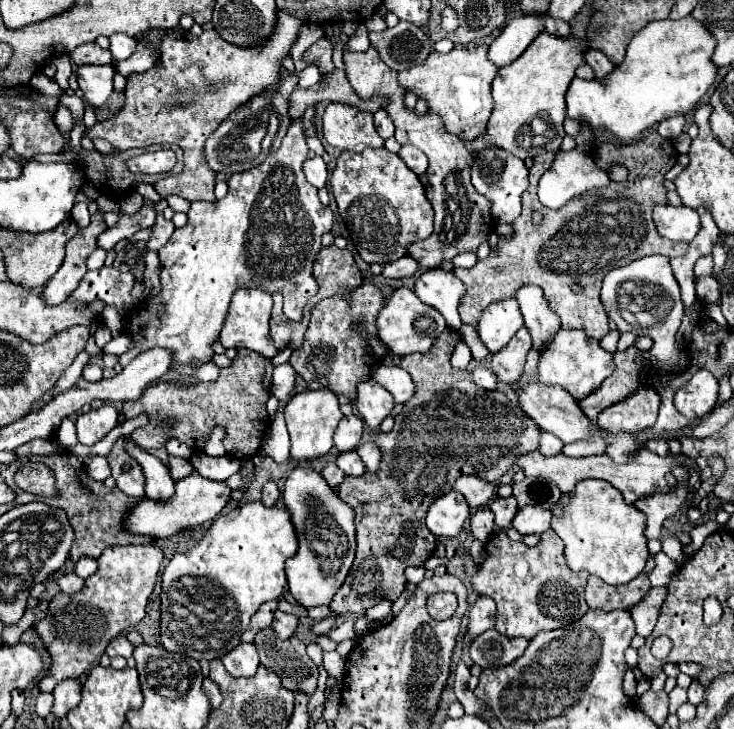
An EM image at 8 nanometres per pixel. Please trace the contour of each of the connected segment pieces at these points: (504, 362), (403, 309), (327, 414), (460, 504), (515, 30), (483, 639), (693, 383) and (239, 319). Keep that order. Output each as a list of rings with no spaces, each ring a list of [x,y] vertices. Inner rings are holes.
[[[526,328],[518,330],[514,334],[514,338],[492,356],[492,372],[496,374],[498,382],[510,384],[514,386],[522,372],[524,372],[524,362],[526,362],[526,354],[532,348],[532,338],[528,334]]]
[[[408,288],[394,290],[388,304],[380,310],[376,324],[378,324],[378,338],[392,350],[392,354],[398,354],[398,356],[430,350],[434,338],[442,334],[442,330],[446,330],[446,322],[442,314],[438,314],[438,310],[434,310],[432,306],[422,304],[416,298],[416,294]]]
[[[326,388],[294,394],[294,398],[288,402],[284,414],[286,414],[286,428],[290,434],[290,444],[292,444],[290,458],[300,460],[300,462],[310,460],[310,458],[320,458],[330,452],[330,448],[334,446],[334,442],[332,442],[334,430],[338,428],[338,424],[344,416],[340,412],[340,402],[338,402],[336,394],[332,394]]]
[[[452,490],[430,506],[426,514],[426,526],[438,538],[454,538],[460,534],[468,516],[470,508],[466,506],[466,500],[462,494]]]
[[[520,16],[510,20],[502,34],[488,46],[490,62],[496,68],[508,66],[532,44],[540,32],[544,32],[544,22],[540,16]]]
[[[486,630],[474,638],[470,646],[470,658],[480,668],[502,668],[524,654],[528,646],[526,638],[508,638],[498,630]]]
[[[706,368],[698,370],[682,388],[676,390],[674,406],[686,418],[708,414],[718,402],[718,380]]]
[[[248,288],[248,290],[236,290],[228,308],[228,316],[224,320],[224,328],[220,332],[220,342],[224,348],[248,348],[254,350],[266,358],[274,358],[278,354],[270,332],[268,332],[268,320],[272,310],[272,296],[264,290]]]

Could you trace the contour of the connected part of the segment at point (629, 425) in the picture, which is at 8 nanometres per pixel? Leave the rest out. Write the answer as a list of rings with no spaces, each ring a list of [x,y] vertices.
[[[642,384],[636,394],[610,406],[598,416],[602,430],[606,432],[638,432],[656,424],[660,398],[652,386]]]

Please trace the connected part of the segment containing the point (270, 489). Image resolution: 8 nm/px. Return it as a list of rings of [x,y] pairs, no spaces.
[[[268,480],[262,488],[262,502],[266,502],[266,506],[274,506],[278,504],[278,500],[280,500],[280,490],[274,480]]]

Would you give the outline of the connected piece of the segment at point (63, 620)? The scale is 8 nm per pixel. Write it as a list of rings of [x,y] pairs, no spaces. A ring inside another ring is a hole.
[[[150,544],[108,546],[98,562],[94,576],[86,578],[78,594],[58,592],[46,610],[46,618],[34,624],[38,638],[44,642],[52,664],[48,674],[38,682],[40,692],[52,692],[54,686],[66,678],[80,678],[92,670],[104,654],[110,640],[124,630],[134,628],[146,614],[146,604],[154,590],[158,570],[162,564],[162,550]],[[74,600],[78,604],[74,604]]]

